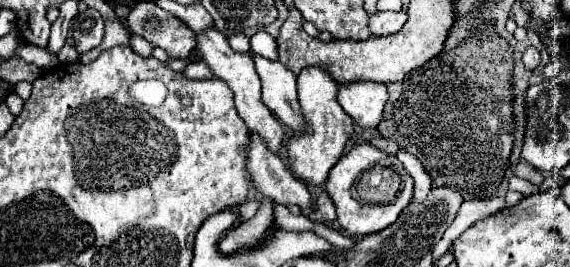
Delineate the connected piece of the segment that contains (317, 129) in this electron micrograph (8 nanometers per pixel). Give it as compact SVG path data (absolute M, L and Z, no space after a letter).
M305 68L297 76L297 92L305 128L309 130L303 134L293 134L293 138L287 142L289 166L297 178L319 186L327 180L329 170L341 158L345 142L353 134L353 120L337 104L337 82L329 72L323 72L321 68Z

